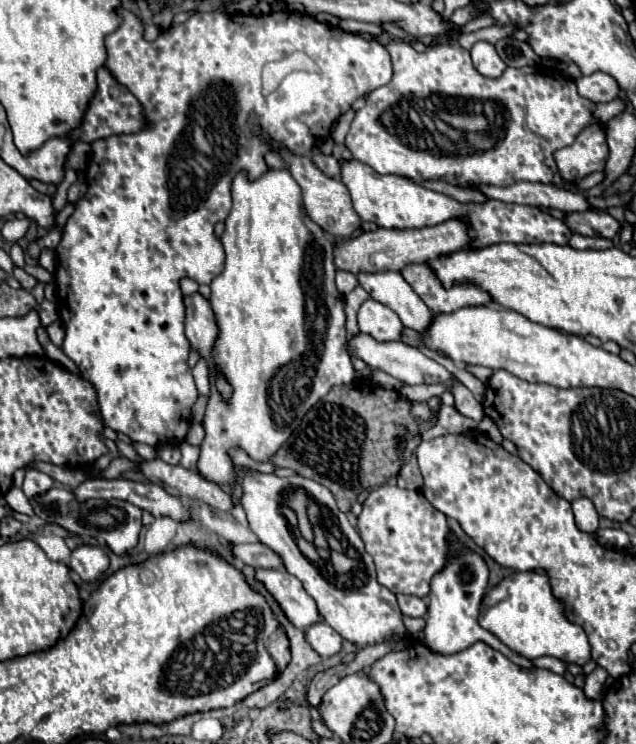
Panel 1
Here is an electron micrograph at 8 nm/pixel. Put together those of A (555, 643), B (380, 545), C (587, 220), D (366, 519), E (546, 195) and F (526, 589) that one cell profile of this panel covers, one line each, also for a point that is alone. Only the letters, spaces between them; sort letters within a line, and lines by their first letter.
A F
B D
C
E

